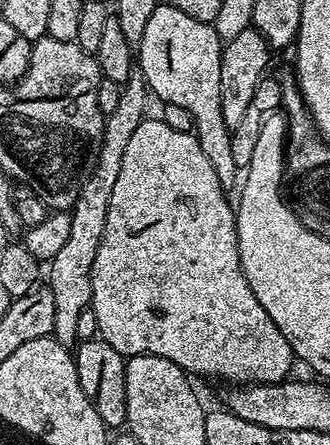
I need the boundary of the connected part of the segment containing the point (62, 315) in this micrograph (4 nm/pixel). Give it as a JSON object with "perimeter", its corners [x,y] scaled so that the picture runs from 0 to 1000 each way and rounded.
{"perimeter":[[[400,162],[385,187],[370,191],[367,229],[355,229],[355,247],[342,247],[342,256],[315,267],[312,317],[288,378],[264,393],[233,436],[233,454],[209,472],[209,535],[185,553],[173,580],[148,589],[148,649],[164,681],[161,753],[173,769],[206,778],[230,771],[233,715],[245,715],[245,706],[267,701],[276,690],[282,580],[294,580],[294,553],[306,553],[306,535],[318,526],[318,490],[330,490],[330,445],[342,445],[342,418],[355,411],[355,391],[367,391],[367,355],[379,355],[379,328],[391,328],[391,310],[403,310],[415,283],[427,283],[448,258],[445,216],[452,218],[452,200],[430,162]]]}

